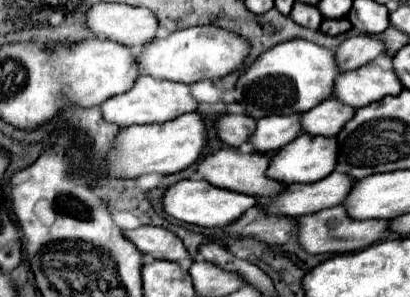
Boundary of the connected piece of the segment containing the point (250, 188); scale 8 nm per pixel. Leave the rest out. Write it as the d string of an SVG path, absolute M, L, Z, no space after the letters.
M219 148L215 152L209 152L197 166L197 174L207 180L213 186L227 188L233 192L249 194L249 196L277 196L283 188L281 182L275 182L267 178L265 170L269 166L269 158L265 154L243 154L239 148Z

